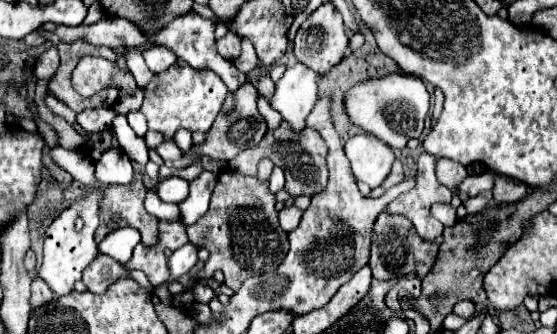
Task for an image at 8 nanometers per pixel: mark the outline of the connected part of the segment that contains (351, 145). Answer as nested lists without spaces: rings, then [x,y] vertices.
[[[371,134],[353,136],[345,144],[345,154],[351,162],[355,178],[359,182],[365,182],[369,188],[377,188],[383,184],[395,160],[391,148]]]

